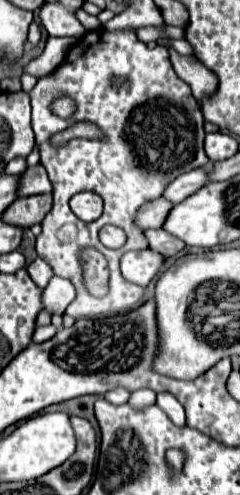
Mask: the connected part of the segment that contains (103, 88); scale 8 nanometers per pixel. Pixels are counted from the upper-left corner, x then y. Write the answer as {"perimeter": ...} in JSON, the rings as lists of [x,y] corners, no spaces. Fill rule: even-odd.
{"perimeter":[[[102,27],[88,31],[70,47],[64,61],[50,75],[38,79],[36,87],[30,91],[30,99],[32,129],[40,145],[40,163],[46,167],[54,187],[54,205],[42,221],[42,233],[36,237],[36,253],[52,267],[54,275],[76,285],[76,299],[66,309],[74,319],[128,313],[128,309],[142,305],[144,289],[128,283],[118,263],[126,251],[148,247],[144,231],[134,225],[136,211],[146,201],[158,199],[168,181],[174,181],[186,171],[204,167],[210,161],[202,147],[204,117],[200,115],[198,125],[198,101],[192,97],[190,85],[174,73],[166,47],[148,49],[136,37],[134,29],[102,31]],[[112,77],[124,77],[122,85],[116,85]],[[62,95],[68,95],[76,103],[76,111],[68,119],[52,113],[52,103]],[[76,121],[96,123],[106,139],[70,139],[60,147],[50,145],[54,133],[60,133]],[[78,191],[92,191],[102,197],[104,213],[98,221],[86,223],[72,213],[68,199]],[[108,223],[124,229],[126,243],[122,249],[106,249],[100,243],[98,231]],[[82,247],[96,247],[108,259],[110,291],[106,297],[92,297],[82,283],[82,267],[76,261]]]}

